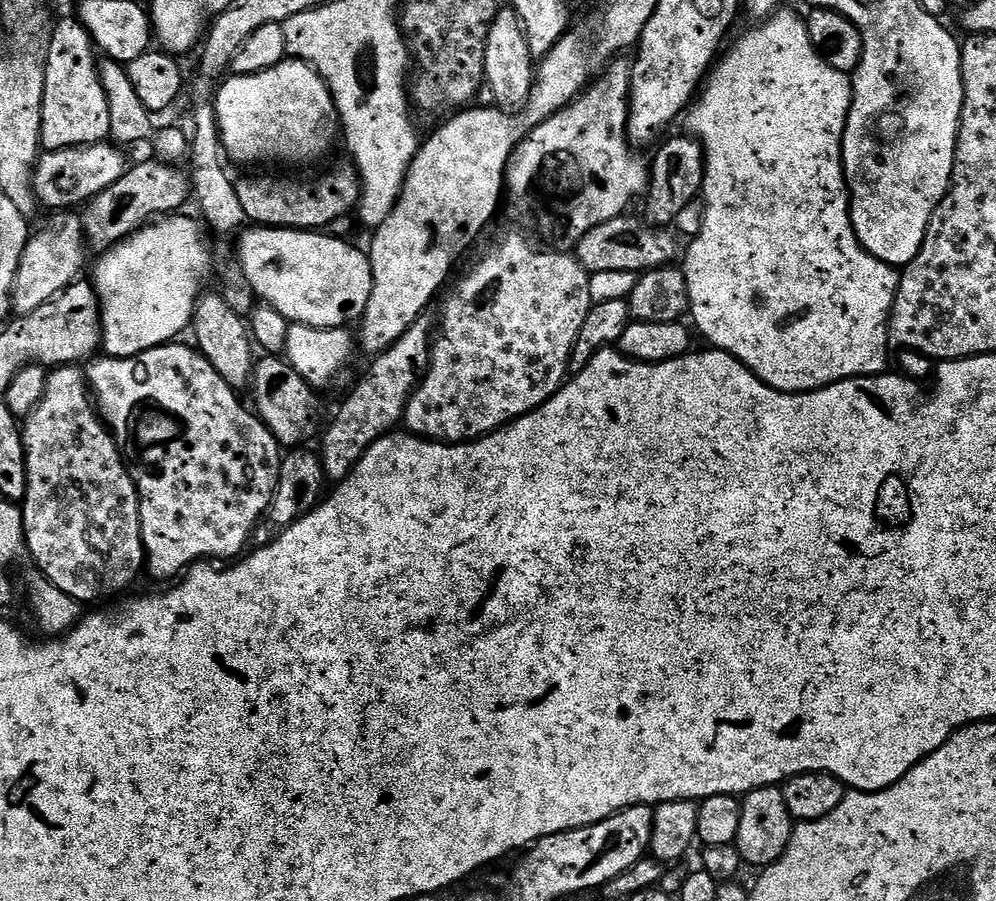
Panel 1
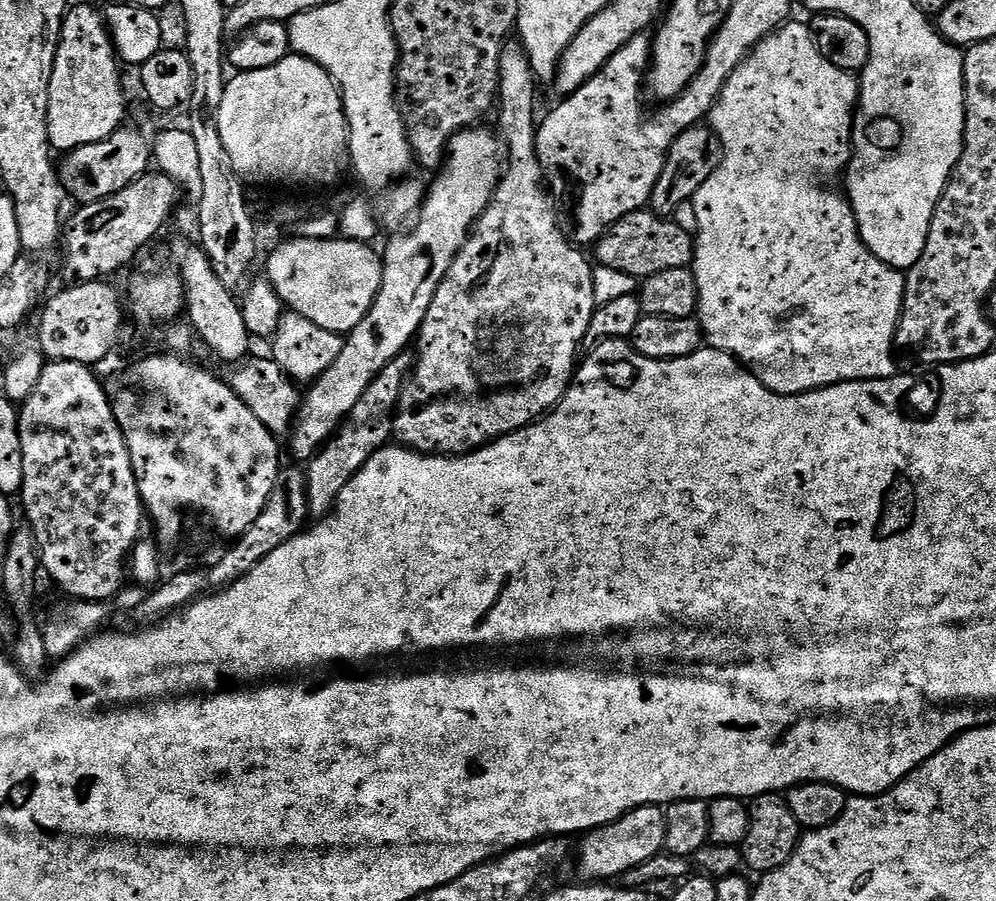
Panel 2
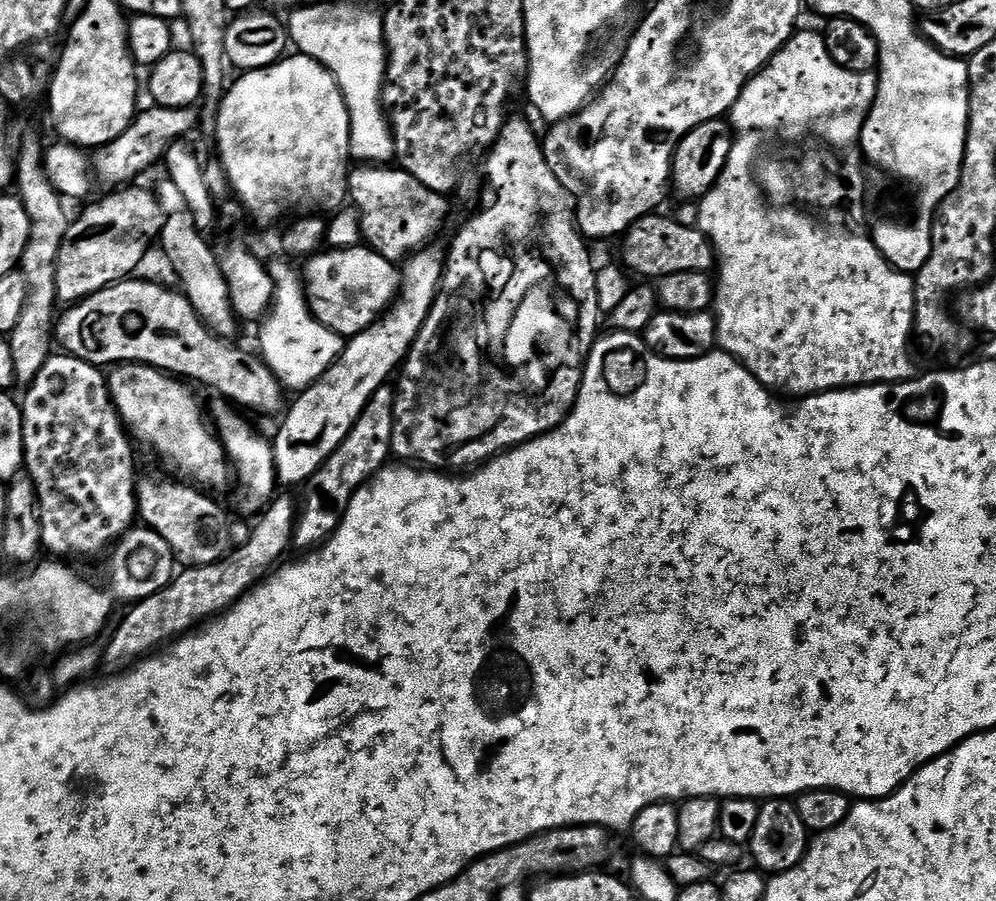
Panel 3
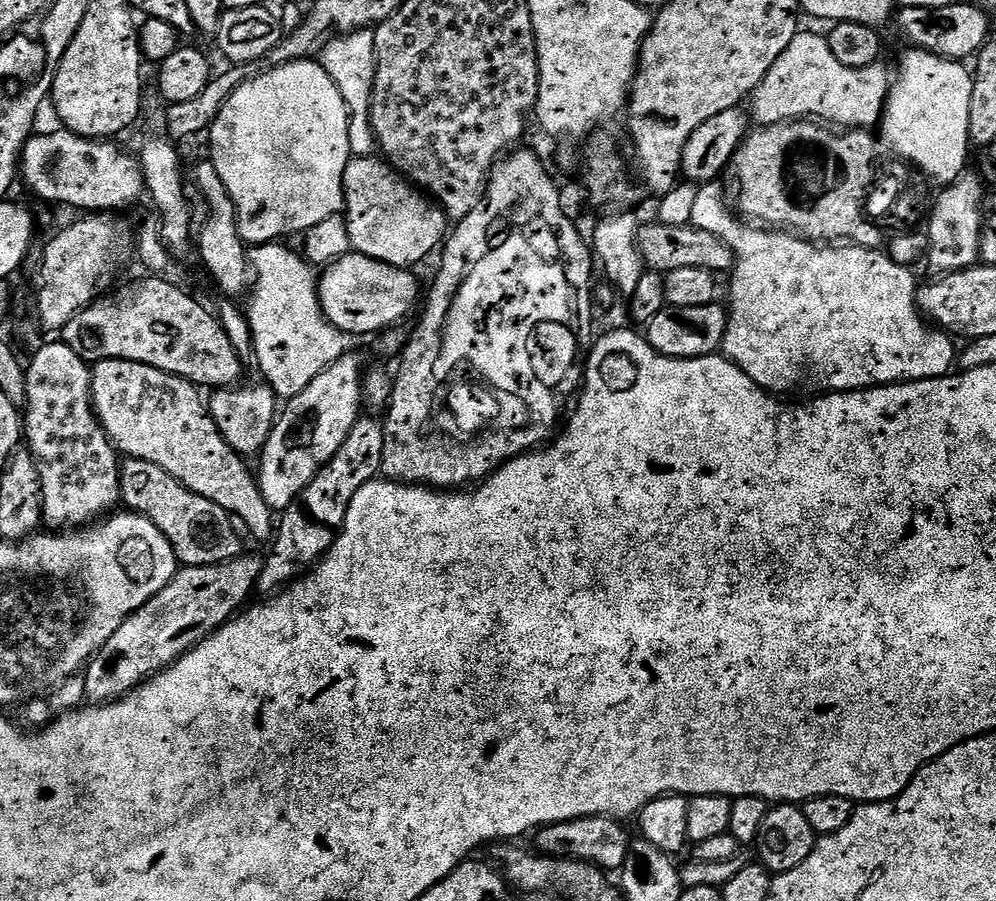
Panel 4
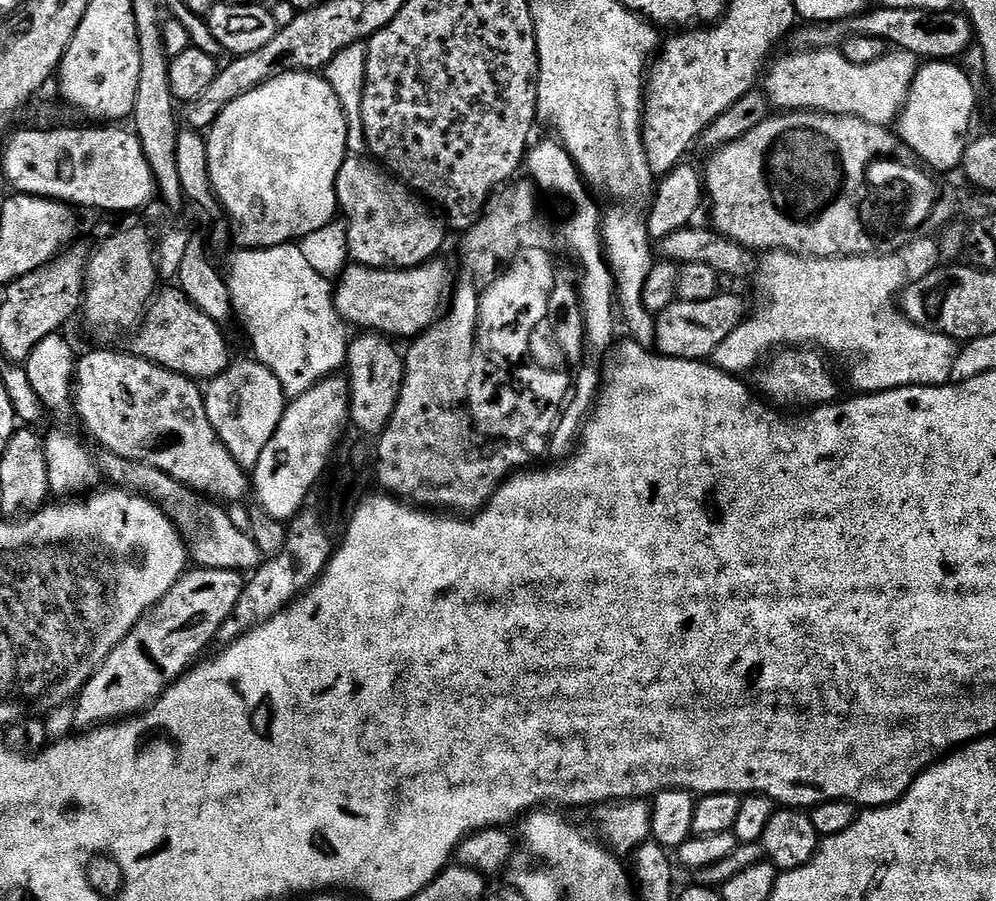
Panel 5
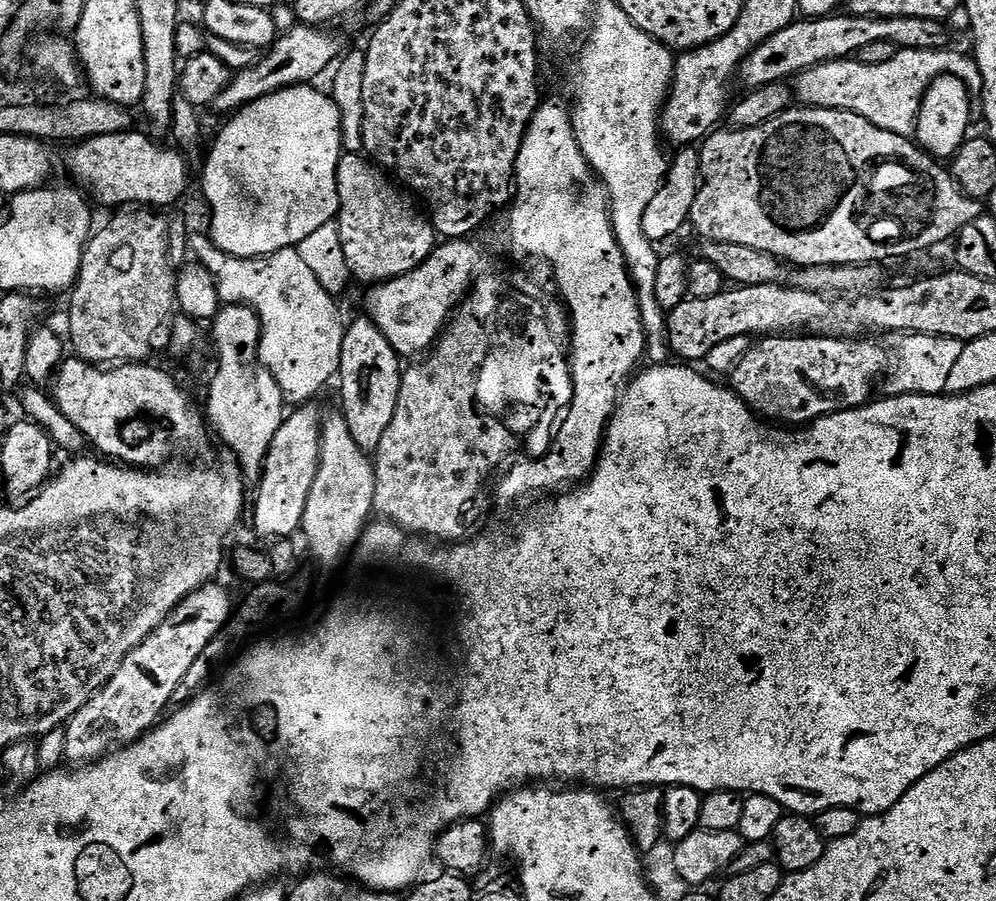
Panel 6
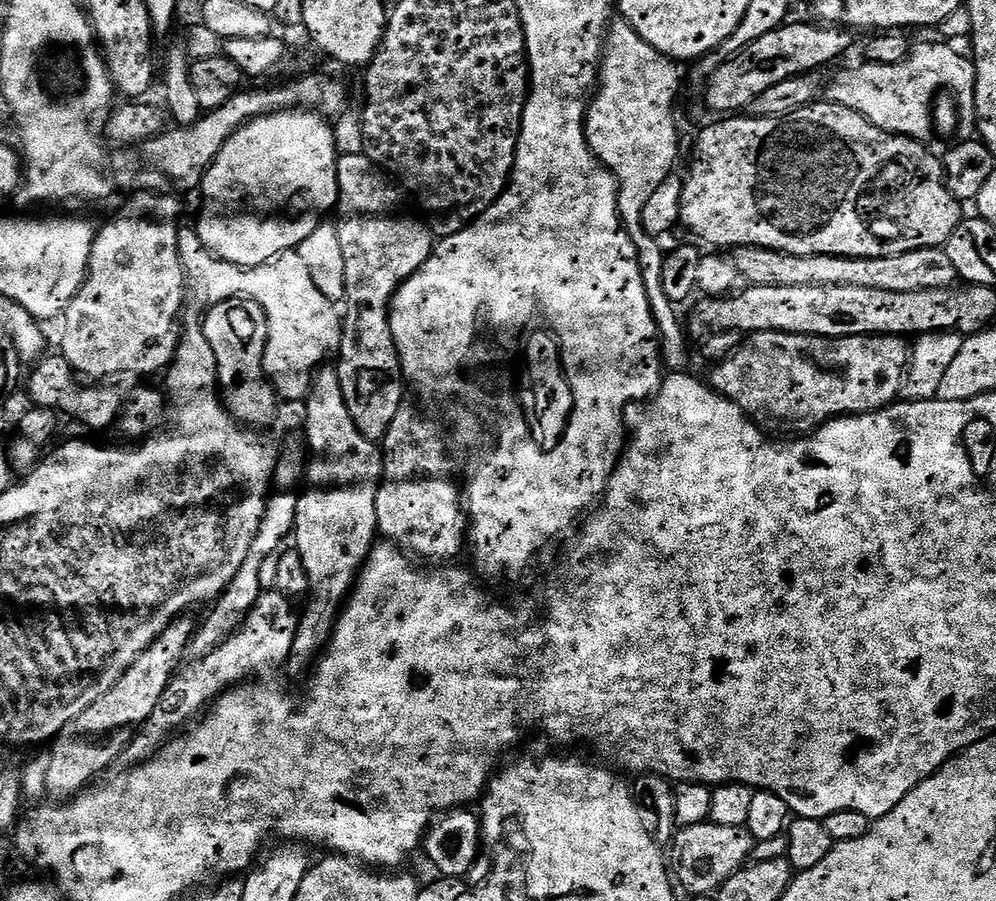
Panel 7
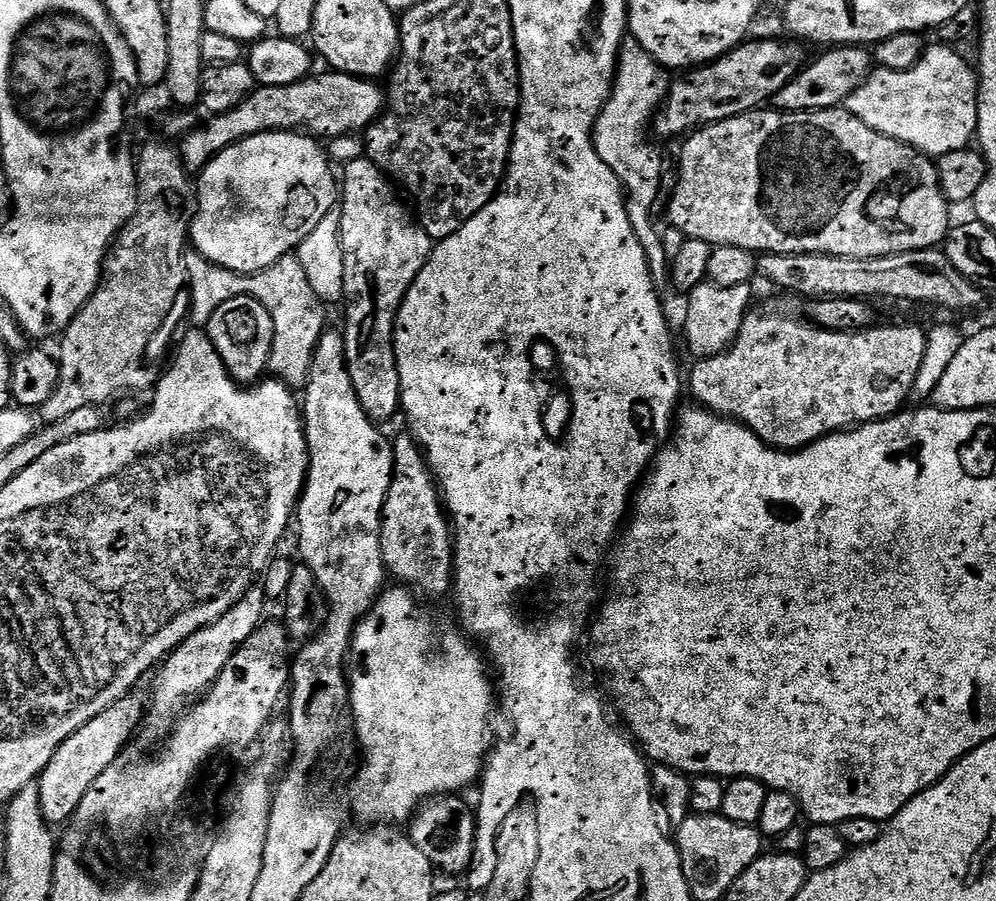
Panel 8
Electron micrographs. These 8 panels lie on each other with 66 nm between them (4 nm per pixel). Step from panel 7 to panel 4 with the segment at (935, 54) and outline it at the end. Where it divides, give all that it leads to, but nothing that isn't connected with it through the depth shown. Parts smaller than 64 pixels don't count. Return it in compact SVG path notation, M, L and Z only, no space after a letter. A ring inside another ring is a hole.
M801 31L770 66L766 78L750 97L750 116L757 125L783 124L790 120L815 118L844 130L868 130L884 115L890 76L877 62L865 68L842 66L834 58L823 35ZM757 120L757 121L756 121ZM872 124L872 125L871 125Z

